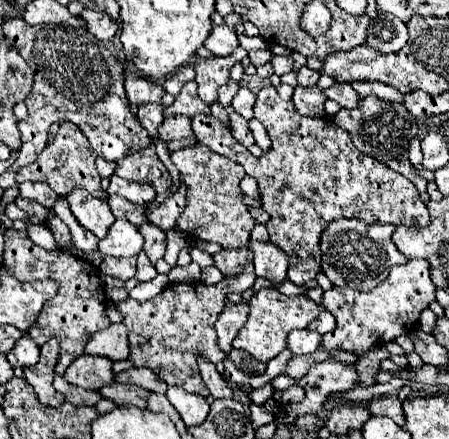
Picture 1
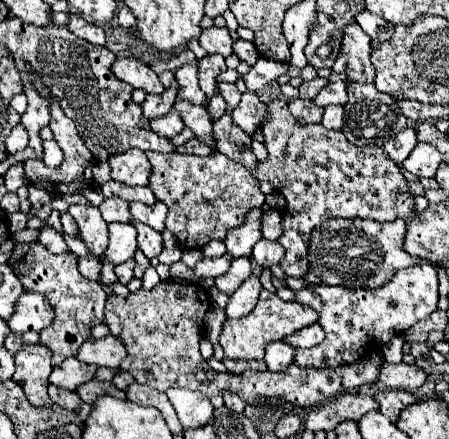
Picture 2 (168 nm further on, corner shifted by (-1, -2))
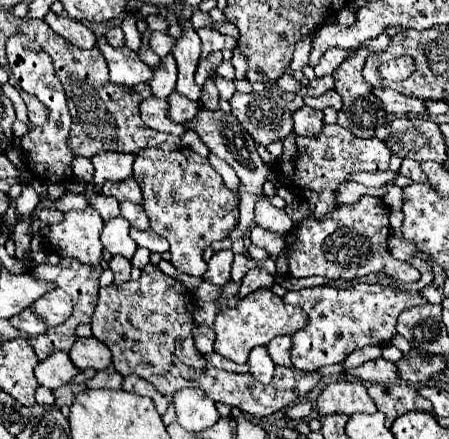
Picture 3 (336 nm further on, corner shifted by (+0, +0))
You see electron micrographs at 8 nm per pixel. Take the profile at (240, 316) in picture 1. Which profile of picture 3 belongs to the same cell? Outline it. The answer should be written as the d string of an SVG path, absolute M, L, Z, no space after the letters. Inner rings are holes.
M259 267L249 269L249 271L247 271L247 275L245 275L245 277L243 277L243 281L241 281L239 295L241 295L241 297L245 297L245 295L249 295L251 291L261 289L261 287L271 289L271 287L273 287L273 283L275 283L275 275L271 275L267 269L259 269Z

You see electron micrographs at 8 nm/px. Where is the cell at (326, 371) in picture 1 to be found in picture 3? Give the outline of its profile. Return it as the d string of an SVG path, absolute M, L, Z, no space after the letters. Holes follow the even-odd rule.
M355 283L355 287L311 287L287 291L283 297L289 305L299 305L307 315L307 325L291 339L291 361L301 371L315 371L323 365L337 365L347 359L355 349L365 345L383 347L395 337L395 323L403 309L423 305L419 293L395 293L381 285Z

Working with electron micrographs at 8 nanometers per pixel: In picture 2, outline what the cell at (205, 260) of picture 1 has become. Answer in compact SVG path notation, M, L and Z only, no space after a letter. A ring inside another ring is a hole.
M222 255L218 259L200 259L194 267L196 277L218 277L224 275L230 269L232 263L232 255Z

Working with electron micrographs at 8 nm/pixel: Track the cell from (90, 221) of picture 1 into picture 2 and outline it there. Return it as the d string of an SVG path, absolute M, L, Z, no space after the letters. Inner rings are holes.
M86 203L86 205L72 205L68 209L78 223L80 239L88 245L94 255L102 255L104 247L108 245L108 223L102 219L100 209Z

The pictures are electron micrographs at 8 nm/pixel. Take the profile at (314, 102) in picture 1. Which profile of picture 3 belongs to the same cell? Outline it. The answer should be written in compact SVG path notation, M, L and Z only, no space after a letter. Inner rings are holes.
M301 107L299 111L295 111L293 121L295 121L293 133L301 137L319 137L323 129L323 113L309 107Z

